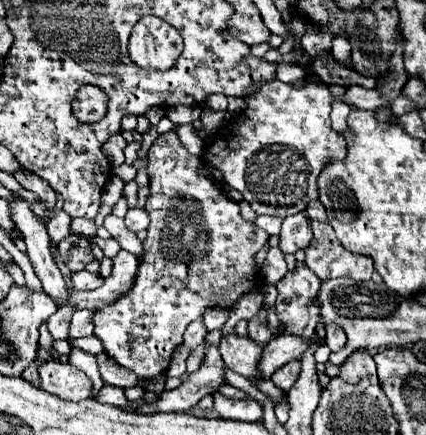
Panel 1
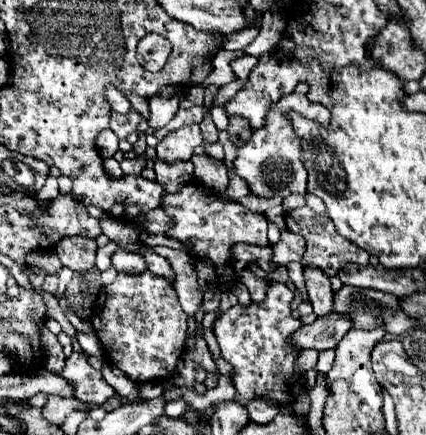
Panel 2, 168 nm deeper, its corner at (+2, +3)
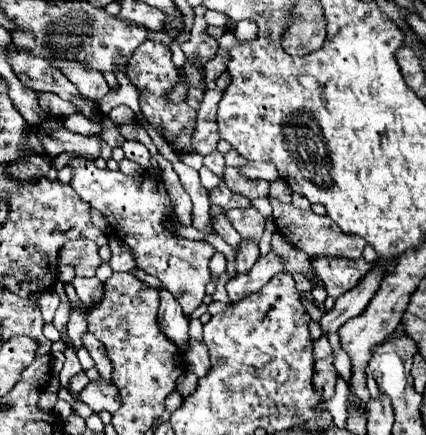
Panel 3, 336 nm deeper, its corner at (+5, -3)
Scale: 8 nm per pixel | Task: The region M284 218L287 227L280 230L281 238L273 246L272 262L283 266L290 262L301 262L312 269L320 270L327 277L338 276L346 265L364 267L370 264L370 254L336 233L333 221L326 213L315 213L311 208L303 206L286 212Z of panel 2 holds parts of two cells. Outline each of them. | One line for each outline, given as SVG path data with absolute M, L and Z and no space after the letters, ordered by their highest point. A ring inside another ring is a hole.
M303 206L286 212L284 218L286 220L286 228L289 228L292 232L302 234L307 241L305 254L303 254L303 258L300 261L303 265L318 269L325 273L327 277L334 277L338 276L346 265L364 267L370 264L370 254L363 248L353 244L353 242L348 242L347 238L343 238L339 233L336 233L333 221L326 213L315 213L311 208Z
M289 228L280 230L280 234L280 240L273 246L272 262L283 266L290 262L300 262L307 248L306 239Z

